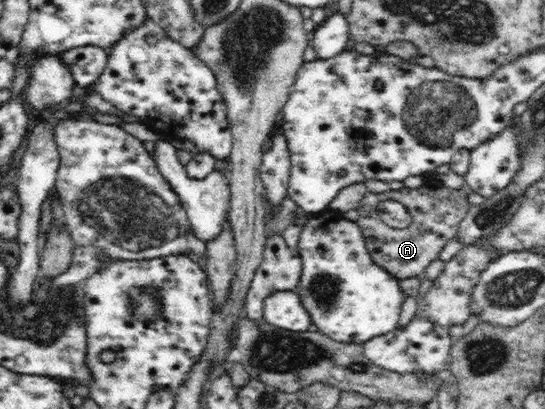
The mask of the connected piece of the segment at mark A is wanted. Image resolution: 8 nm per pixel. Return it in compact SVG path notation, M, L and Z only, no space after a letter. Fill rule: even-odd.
M427 182L416 190L405 187L402 190L389 190L381 194L367 192L356 208L359 217L355 222L362 229L362 236L366 240L367 250L373 257L374 263L399 279L411 278L423 273L433 260L439 259L439 252L445 243L457 237L457 226L466 218L471 208L467 204L467 192L469 192L469 185L461 190L449 190L443 185L434 186L432 182ZM381 201L397 201L407 207L412 218L407 230L375 228L376 206Z

